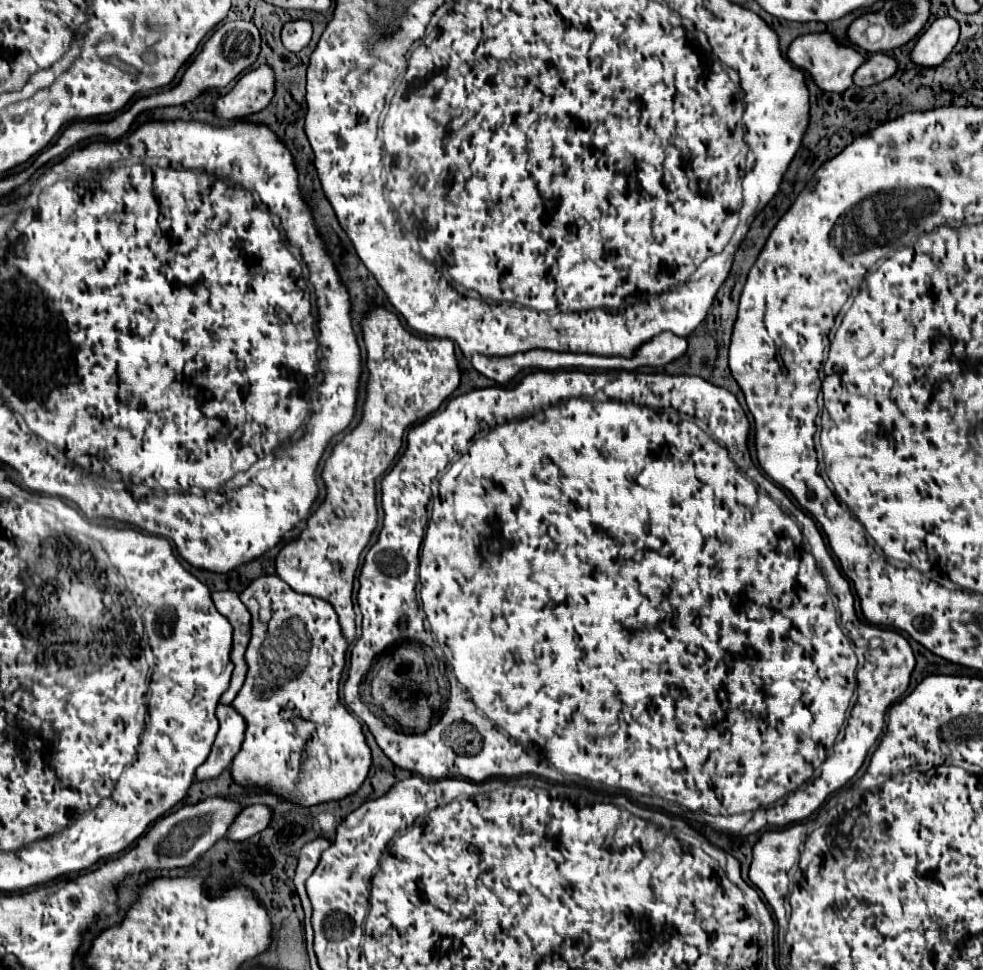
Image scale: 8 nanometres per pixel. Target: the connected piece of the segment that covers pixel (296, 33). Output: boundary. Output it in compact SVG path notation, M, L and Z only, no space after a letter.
M291 20L281 30L281 42L287 50L299 52L311 40L311 22L309 20Z

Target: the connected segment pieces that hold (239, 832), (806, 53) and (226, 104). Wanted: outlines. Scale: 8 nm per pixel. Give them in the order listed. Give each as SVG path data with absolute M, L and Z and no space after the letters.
M255 804L255 806L247 806L243 810L243 814L237 816L237 820L233 822L231 830L227 832L227 838L231 840L247 840L251 836L255 836L257 832L265 830L267 824L273 818L273 810L265 804Z
M827 30L811 32L811 34L795 38L787 56L799 70L807 70L821 90L829 90L829 92L845 92L847 88L851 88L855 70L865 62L865 58L853 46L839 44L835 34Z
M261 64L245 72L231 92L221 96L215 104L215 112L221 118L243 118L263 110L275 96L275 72L269 64Z

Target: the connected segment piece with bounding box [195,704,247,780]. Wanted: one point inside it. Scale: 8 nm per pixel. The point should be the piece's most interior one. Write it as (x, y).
(230, 737)

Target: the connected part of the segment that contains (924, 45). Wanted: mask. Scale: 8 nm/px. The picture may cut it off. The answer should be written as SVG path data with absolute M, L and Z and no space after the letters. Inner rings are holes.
M951 16L937 18L917 40L911 58L921 66L939 66L959 40L959 22Z

